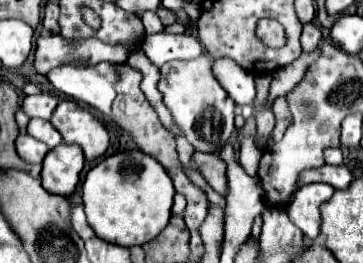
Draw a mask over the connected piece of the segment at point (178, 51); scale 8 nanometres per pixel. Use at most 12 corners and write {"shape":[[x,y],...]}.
{"shape":[[187,33],[147,35],[143,51],[157,67],[205,55]]}

